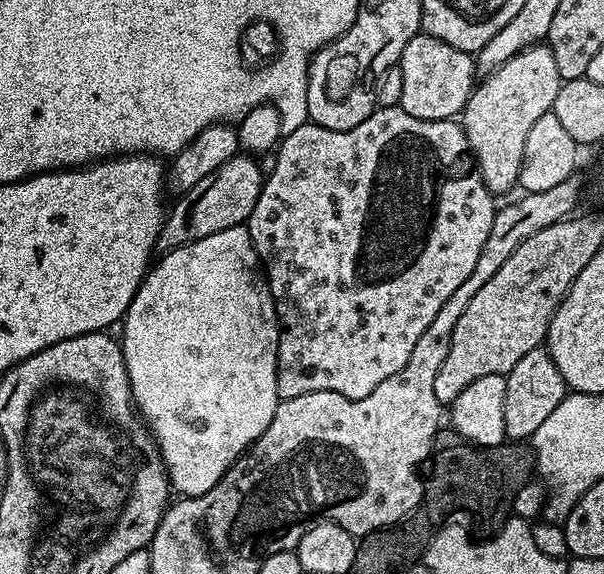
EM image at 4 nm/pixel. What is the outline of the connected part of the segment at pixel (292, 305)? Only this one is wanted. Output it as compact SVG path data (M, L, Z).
M379 107L349 131L333 131L308 123L286 134L282 140L274 154L275 166L271 173L269 169L266 174L257 207L253 207L253 215L249 215L245 226L259 256L267 285L271 288L275 313L279 317L277 391L280 398L309 395L309 391L337 391L337 395L345 395L354 401L365 399L373 387L385 383L389 375L397 375L397 371L409 363L409 354L417 344L417 339L421 339L425 327L433 323L433 318L437 316L437 311L441 311L449 295L453 295L453 291L457 291L457 287L469 279L477 258L481 256L481 247L485 247L485 239L489 239L489 230L493 228L497 212L496 198L485 187L462 124L455 119L413 119L413 115L401 108Z

